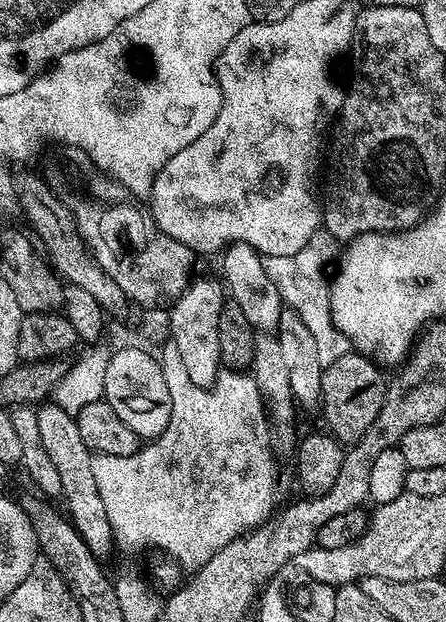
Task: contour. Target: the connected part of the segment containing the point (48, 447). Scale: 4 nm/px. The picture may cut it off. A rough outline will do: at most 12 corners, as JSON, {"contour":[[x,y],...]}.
{"contour":[[39,404],[40,443],[68,520],[91,553],[115,552],[77,420]]}

